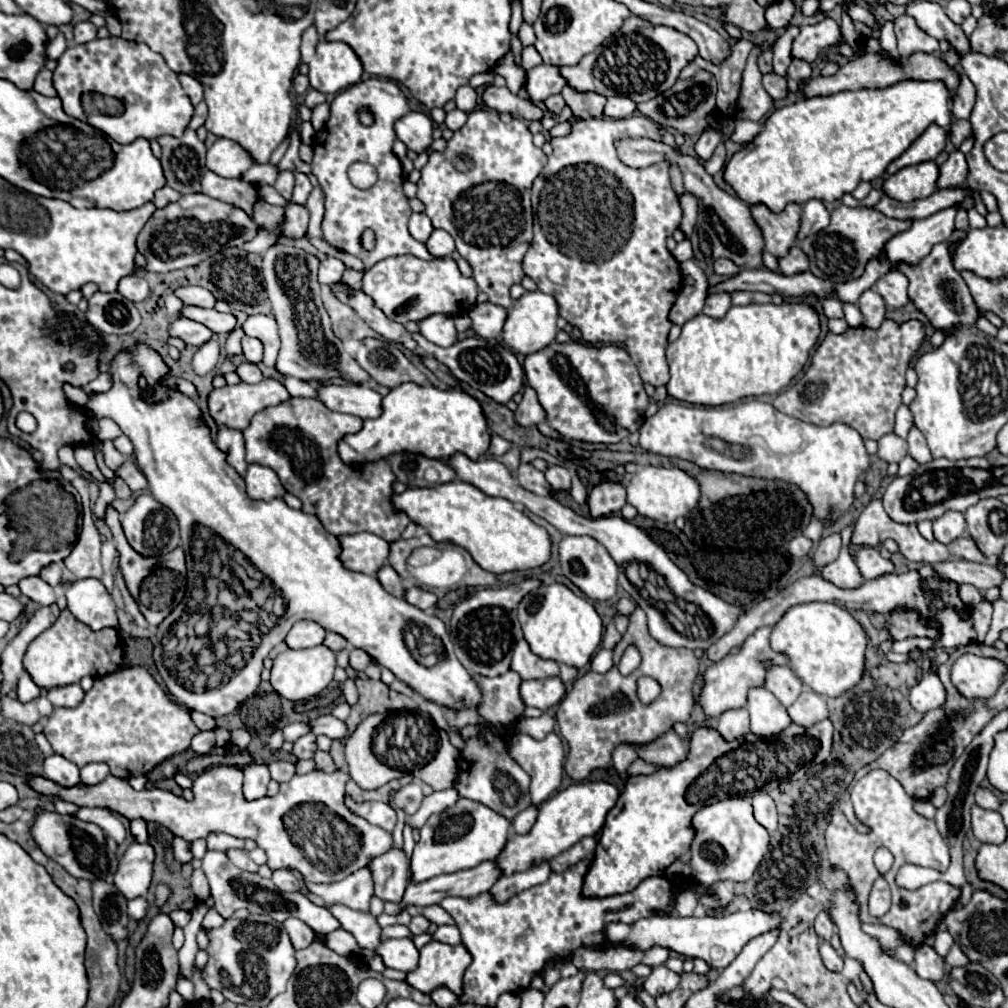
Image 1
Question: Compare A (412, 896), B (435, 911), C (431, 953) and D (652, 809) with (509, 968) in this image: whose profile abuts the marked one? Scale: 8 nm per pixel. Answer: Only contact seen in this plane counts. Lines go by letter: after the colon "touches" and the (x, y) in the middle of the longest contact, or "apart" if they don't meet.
A: touches (462, 897)
B: touches (448, 913)
C: touches (465, 968)
D: touches (611, 894)

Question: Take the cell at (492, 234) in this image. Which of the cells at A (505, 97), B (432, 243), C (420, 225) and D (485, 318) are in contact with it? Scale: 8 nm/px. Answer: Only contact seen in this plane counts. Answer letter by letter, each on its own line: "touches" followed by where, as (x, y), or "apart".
A: touches (491, 109)
B: touches (449, 233)
C: touches (429, 218)
D: touches (498, 304)

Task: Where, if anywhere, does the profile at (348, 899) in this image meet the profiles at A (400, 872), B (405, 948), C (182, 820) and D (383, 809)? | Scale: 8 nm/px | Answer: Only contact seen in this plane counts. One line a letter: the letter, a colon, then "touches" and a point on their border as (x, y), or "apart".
A: touches (372, 878)
B: apart
C: touches (337, 880)
D: apart

